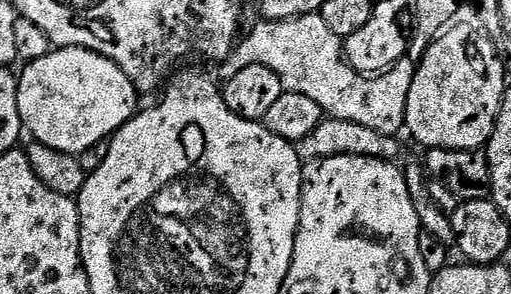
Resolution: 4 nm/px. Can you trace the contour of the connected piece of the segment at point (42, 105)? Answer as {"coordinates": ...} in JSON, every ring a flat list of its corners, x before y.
{"coordinates":[[61,47,53,49,46,57,38,61,23,64,19,72,16,88,18,89,18,113,24,122,24,130,35,142,50,149,58,149,67,155,79,157,90,145,98,145,119,131,121,125,137,114,136,87,122,73,122,69,105,55,94,53,85,47]]}

